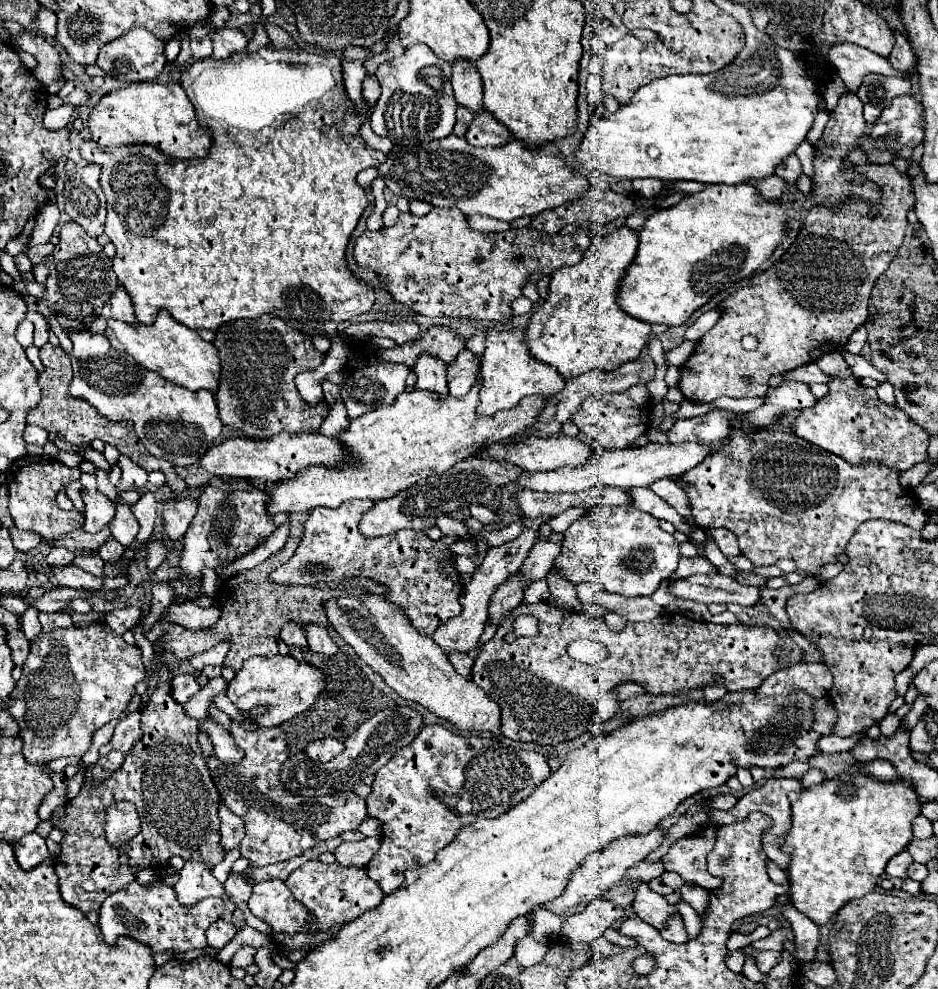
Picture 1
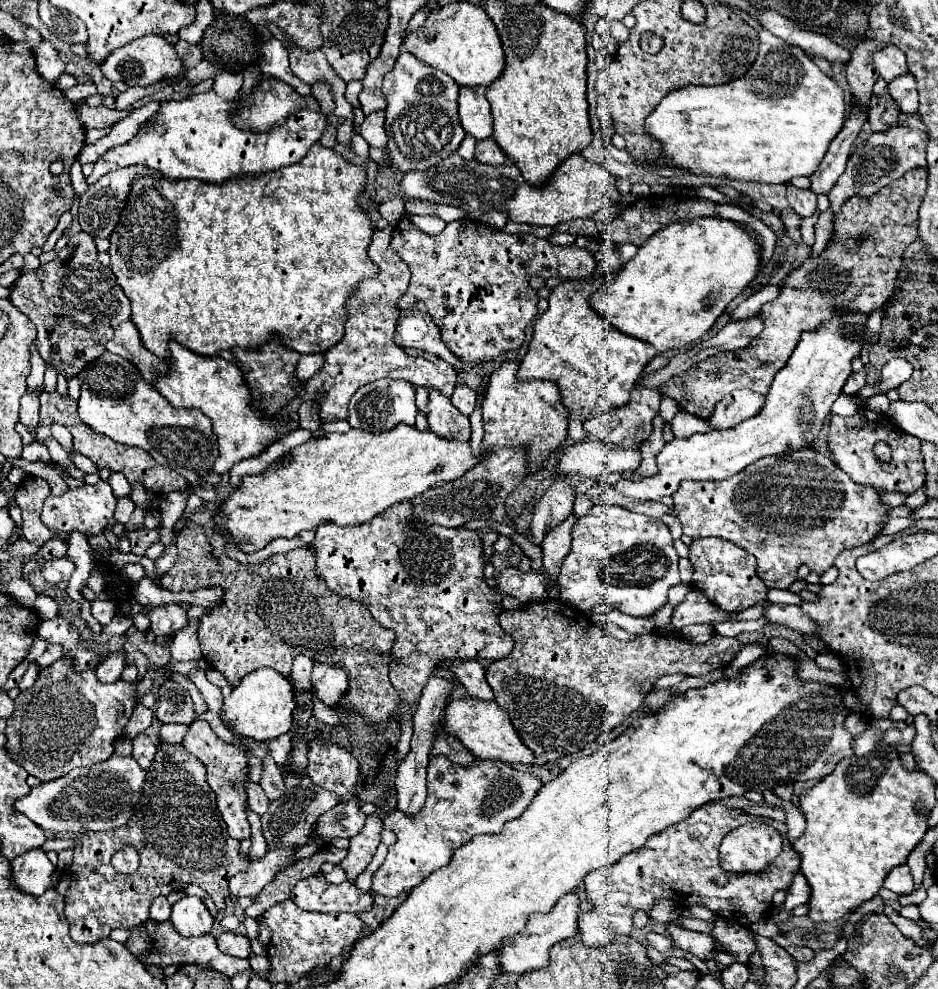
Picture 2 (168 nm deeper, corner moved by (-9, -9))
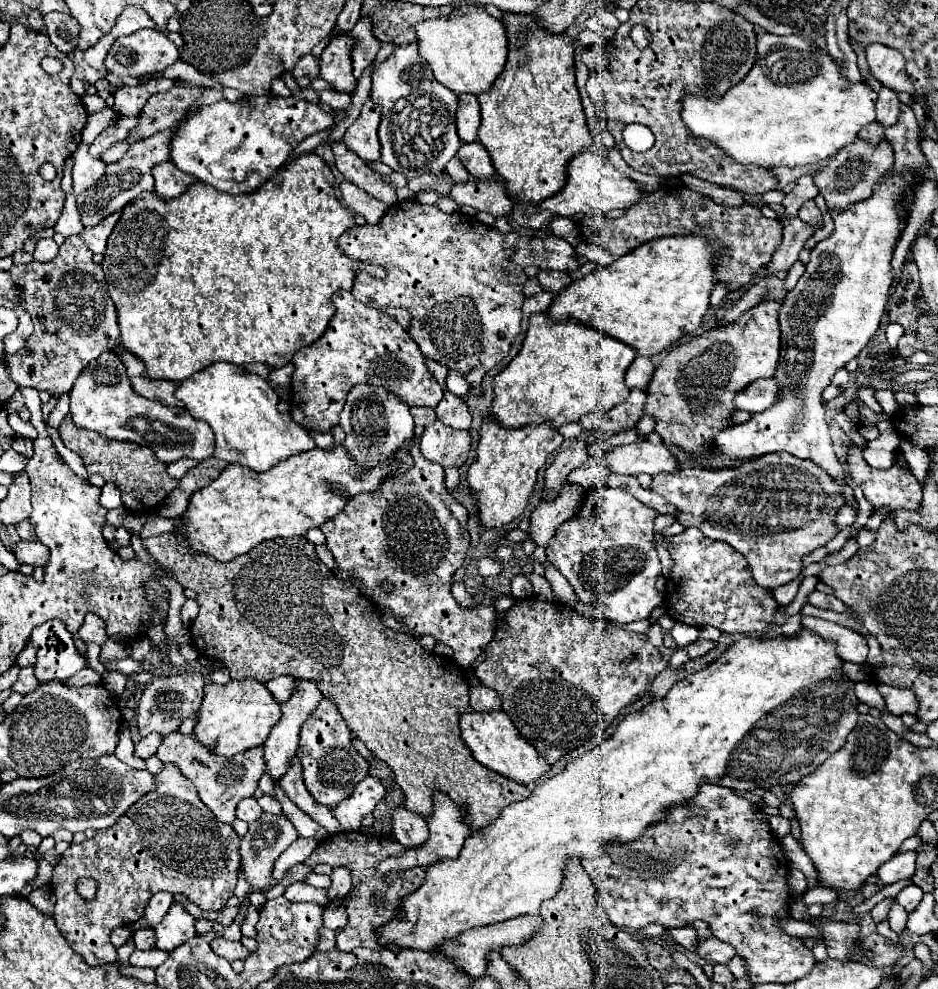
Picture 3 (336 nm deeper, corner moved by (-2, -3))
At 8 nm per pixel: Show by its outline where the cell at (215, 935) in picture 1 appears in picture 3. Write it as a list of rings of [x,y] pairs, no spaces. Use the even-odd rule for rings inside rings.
[[[214,938],[214,940],[210,942],[210,948],[212,948],[218,956],[226,958],[228,962],[246,960],[246,956],[248,956],[248,950],[246,950],[240,942],[232,942],[232,940],[224,940],[224,938]]]

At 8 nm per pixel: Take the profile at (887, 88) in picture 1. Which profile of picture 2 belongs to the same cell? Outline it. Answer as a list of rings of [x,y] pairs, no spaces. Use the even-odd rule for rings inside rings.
[[[877,78],[873,96],[869,102],[869,122],[873,132],[885,132],[887,126],[895,126],[899,120],[899,106],[895,100],[891,100],[891,94],[887,92],[887,82],[883,78]]]

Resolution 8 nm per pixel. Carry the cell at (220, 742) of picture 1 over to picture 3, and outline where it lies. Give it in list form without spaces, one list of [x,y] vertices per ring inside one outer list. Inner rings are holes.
[[[254,798],[242,800],[242,802],[238,804],[238,808],[236,808],[236,818],[244,820],[244,822],[248,822],[248,824],[256,822],[256,818],[260,818],[260,814],[262,814],[262,808],[258,806],[258,802],[256,802]]]

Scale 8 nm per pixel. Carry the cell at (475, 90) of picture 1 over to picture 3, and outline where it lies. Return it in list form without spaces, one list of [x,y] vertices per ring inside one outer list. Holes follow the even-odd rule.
[[[462,94],[458,98],[456,112],[456,128],[462,142],[478,142],[478,126],[480,126],[480,106],[472,94]]]

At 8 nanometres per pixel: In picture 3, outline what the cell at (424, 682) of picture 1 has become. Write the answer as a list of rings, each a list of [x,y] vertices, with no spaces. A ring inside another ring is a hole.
[[[466,712],[460,718],[460,728],[462,728],[462,738],[472,750],[472,756],[486,768],[506,776],[512,782],[528,786],[536,778],[544,776],[550,770],[550,764],[536,752],[532,744],[528,744],[512,720],[508,718],[506,712]]]

